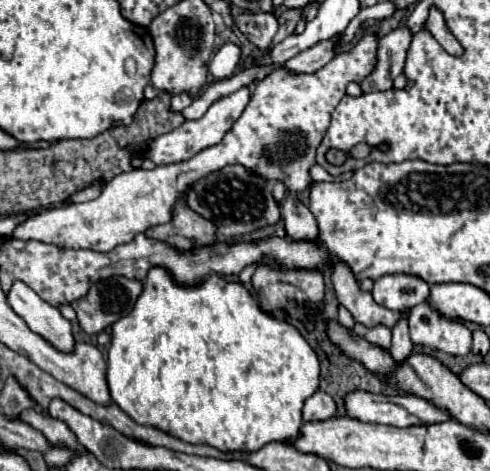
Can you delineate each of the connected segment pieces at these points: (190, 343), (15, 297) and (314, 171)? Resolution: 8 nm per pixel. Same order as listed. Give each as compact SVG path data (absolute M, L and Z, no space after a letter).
M163 266L151 268L147 272L147 280L143 282L143 292L139 294L139 300L135 302L135 308L127 316L119 318L111 326L111 330L113 330L111 346L107 352L107 382L109 382L113 402L123 412L127 412L137 424L155 426L167 434L173 434L185 442L191 442L191 444L209 444L223 452L231 452L231 450L255 452L261 446L265 446L267 442L293 440L293 438L297 438L299 426L303 424L303 420L301 420L303 404L319 388L319 360L317 360L313 348L301 336L301 332L293 324L279 320L269 312L263 312L259 308L259 302L251 296L251 292L241 282L233 282L233 280L227 280L217 274L207 276L203 282L199 282L195 286L183 286L173 280L173 276L167 272L167 268L163 268Z
M15 280L7 292L7 304L27 322L27 326L43 336L61 352L71 352L75 346L71 322L61 316L59 308L37 296L27 284Z
M316 164L313 166L310 170L311 177L313 178L314 181L317 182L322 182L322 181L327 181L327 182L342 182L350 179L352 175L354 174L353 171L347 172L345 174L342 174L340 176L334 177L327 173L327 171L321 167L320 165Z

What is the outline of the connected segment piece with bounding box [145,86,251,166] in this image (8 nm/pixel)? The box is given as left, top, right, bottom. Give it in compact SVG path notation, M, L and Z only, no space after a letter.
M243 86L243 88L239 88L237 92L215 100L215 102L209 106L209 110L207 110L199 120L187 120L187 122L181 124L179 128L171 130L171 132L167 132L167 134L163 134L163 136L157 136L157 138L151 142L151 146L147 148L145 156L151 158L155 164L161 166L161 164L173 164L173 162L189 160L189 158L193 158L197 152L201 152L203 148L209 148L209 146L213 146L213 144L219 144L219 142L223 140L225 132L233 126L233 122L235 122L235 120L241 116L241 112L245 110L245 106L247 106L247 102L249 102L249 96L251 96L249 88Z

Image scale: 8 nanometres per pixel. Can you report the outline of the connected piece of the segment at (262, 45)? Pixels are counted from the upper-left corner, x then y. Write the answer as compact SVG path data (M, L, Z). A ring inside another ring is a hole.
M259 12L259 14L233 14L235 26L251 40L261 52L269 50L271 40L277 32L277 18L275 14L269 12Z

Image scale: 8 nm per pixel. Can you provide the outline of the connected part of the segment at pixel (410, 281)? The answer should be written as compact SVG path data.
M387 274L375 280L371 294L389 310L409 310L429 298L429 284L411 274Z

